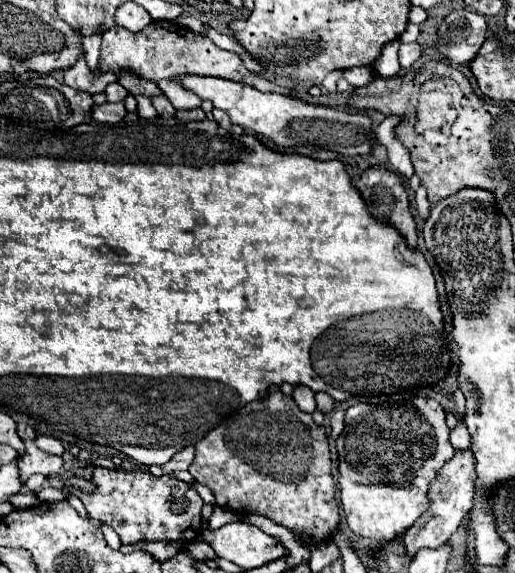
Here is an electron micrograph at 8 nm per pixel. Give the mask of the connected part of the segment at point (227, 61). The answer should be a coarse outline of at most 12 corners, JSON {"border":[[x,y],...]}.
{"border":[[172,21],[102,37],[100,65],[150,81],[222,77],[290,95]]}

